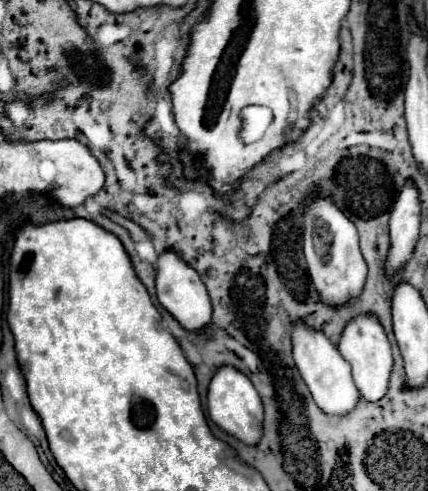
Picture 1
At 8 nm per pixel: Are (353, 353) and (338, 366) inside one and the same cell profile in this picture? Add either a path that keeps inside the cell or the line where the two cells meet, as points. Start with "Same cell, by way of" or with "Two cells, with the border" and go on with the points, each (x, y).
Two cells, with the border (337, 345), (340, 355), (351, 365), (351, 374), (358, 391), (361, 393), (362, 399)

